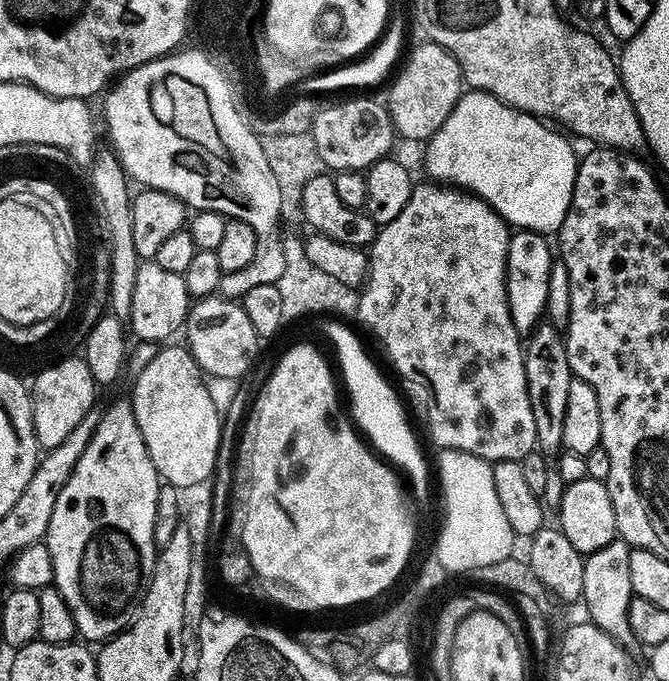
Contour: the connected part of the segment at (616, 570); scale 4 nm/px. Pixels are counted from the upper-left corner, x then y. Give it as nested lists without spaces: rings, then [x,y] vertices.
[[[616,539],[610,546],[591,553],[585,559],[585,590],[583,606],[588,607],[591,623],[614,639],[627,650],[637,647],[634,630],[631,629],[629,618],[631,602],[634,597],[630,582],[630,558],[633,549],[621,539]]]

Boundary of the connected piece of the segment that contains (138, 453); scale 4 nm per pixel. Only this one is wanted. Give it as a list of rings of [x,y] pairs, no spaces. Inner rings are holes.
[[[124,398],[124,400],[118,401],[117,404],[112,404],[109,408],[106,408],[102,422],[98,426],[98,430],[94,434],[90,446],[86,448],[86,454],[82,454],[82,462],[78,462],[78,466],[74,470],[70,482],[66,482],[66,490],[62,490],[62,498],[58,498],[58,506],[54,506],[54,518],[50,518],[50,530],[46,537],[50,556],[53,558],[54,587],[60,591],[62,598],[66,602],[66,606],[70,606],[70,610],[74,614],[77,633],[81,637],[85,636],[83,639],[89,645],[103,646],[109,640],[114,639],[114,637],[122,635],[130,626],[129,617],[133,615],[134,609],[143,601],[146,595],[150,577],[156,570],[156,558],[158,555],[156,519],[160,516],[160,488],[162,489],[162,481],[158,470],[154,466],[154,462],[150,458],[150,454],[146,450],[146,442],[142,438],[142,430],[138,426],[138,418],[132,409],[132,401],[131,399]]]

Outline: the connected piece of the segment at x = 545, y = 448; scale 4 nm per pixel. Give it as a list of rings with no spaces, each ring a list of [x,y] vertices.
[[[541,323],[540,327],[527,337],[523,372],[526,374],[526,386],[530,390],[530,410],[534,410],[534,426],[538,426],[536,443],[539,451],[548,458],[556,458],[565,451],[563,438],[566,408],[574,377],[565,333],[561,329],[559,332],[554,325],[548,323]]]

